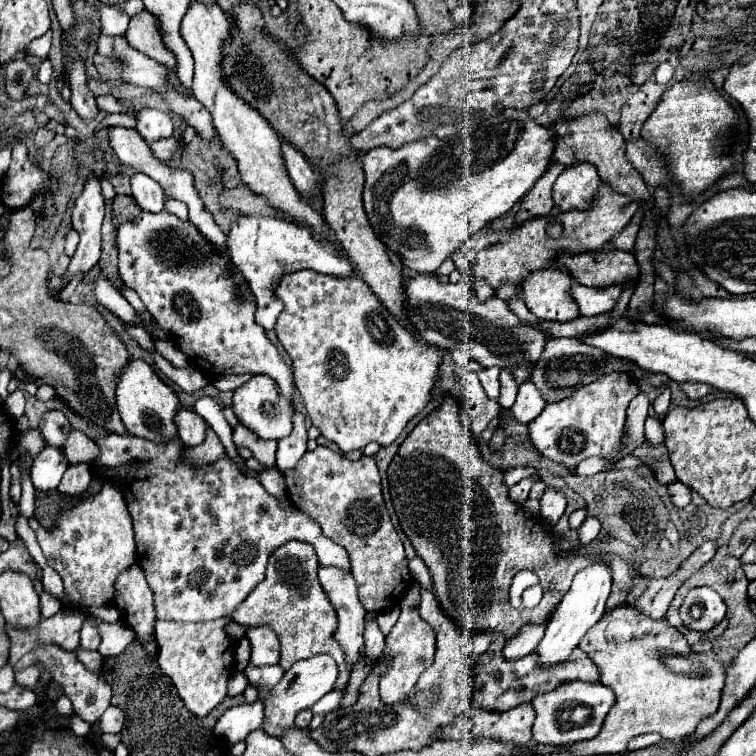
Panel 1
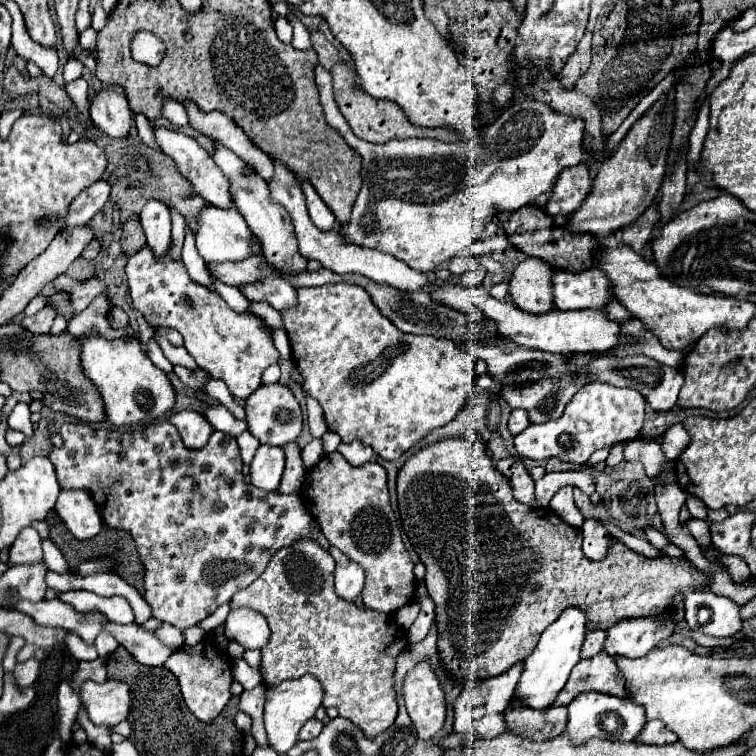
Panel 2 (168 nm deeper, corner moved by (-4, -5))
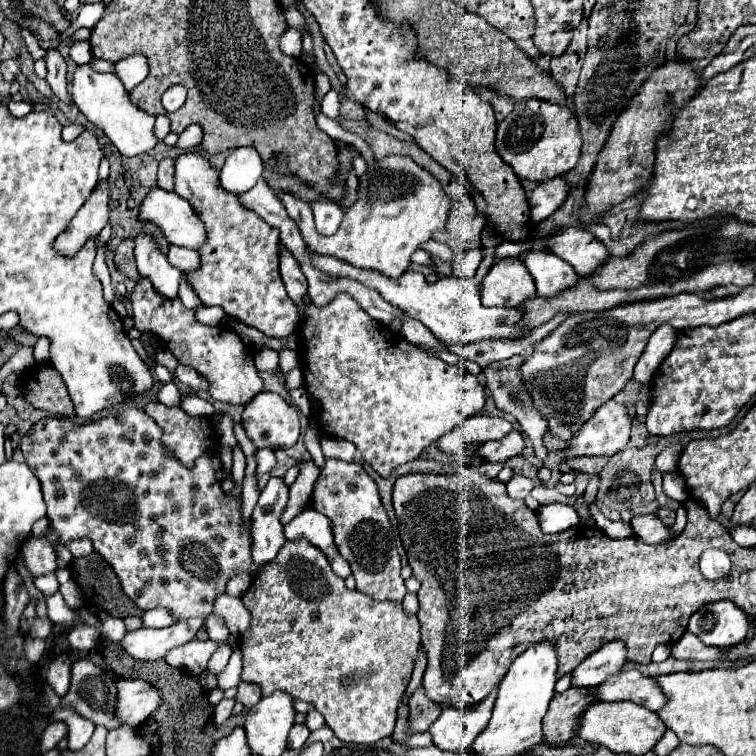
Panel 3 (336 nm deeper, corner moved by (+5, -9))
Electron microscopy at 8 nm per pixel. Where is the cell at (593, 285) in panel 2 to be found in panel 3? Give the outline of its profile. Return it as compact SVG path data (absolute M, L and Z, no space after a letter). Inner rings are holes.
M527 250L523 262L535 280L539 296L551 298L575 286L579 280L573 266L565 260L559 260L549 250Z

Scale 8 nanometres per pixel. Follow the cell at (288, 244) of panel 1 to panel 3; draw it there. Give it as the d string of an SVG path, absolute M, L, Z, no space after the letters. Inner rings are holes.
M153 186L139 208L139 220L155 224L167 242L199 250L205 240L205 228L199 216L175 192Z

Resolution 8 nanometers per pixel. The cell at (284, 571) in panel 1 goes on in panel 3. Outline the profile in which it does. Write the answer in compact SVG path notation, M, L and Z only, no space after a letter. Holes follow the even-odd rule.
M287 540L281 548L281 552L277 554L277 558L271 564L265 564L259 572L259 576L253 580L253 586L241 596L245 608L249 608L251 614L251 626L249 632L245 632L245 636L241 636L241 654L243 654L243 672L241 672L241 680L245 682L255 682L261 688L261 696L271 696L275 690L287 692L291 698L295 700L303 700L313 704L325 718L325 724L333 730L333 734L343 740L343 742L355 742L355 744L373 744L379 742L387 736L393 734L393 726L395 726L395 718L397 718L397 706L401 702L401 698L405 696L405 690L409 686L411 680L411 672L415 668L417 656L419 656L419 620L417 616L409 616L405 614L401 604L393 604L393 602L377 602L367 594L361 594L359 590L347 590L345 582L331 570L329 560L325 558L325 554L319 548L313 548L313 544L309 544L309 540Z

